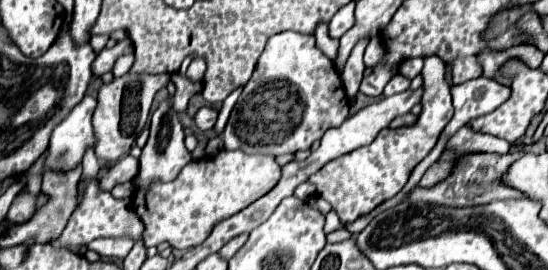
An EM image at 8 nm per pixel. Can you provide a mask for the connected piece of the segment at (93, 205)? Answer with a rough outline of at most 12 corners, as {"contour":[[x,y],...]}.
{"contour":[[84,178],[82,200],[50,246],[74,248],[100,236],[138,240],[130,198]]}

